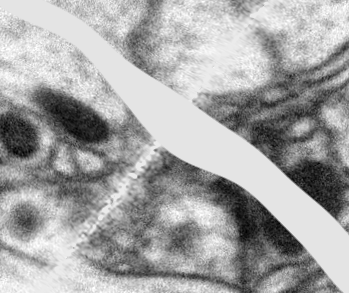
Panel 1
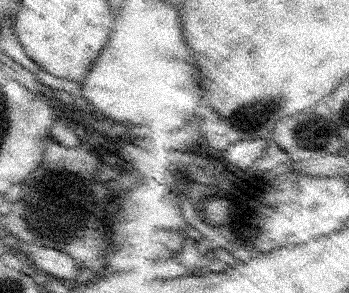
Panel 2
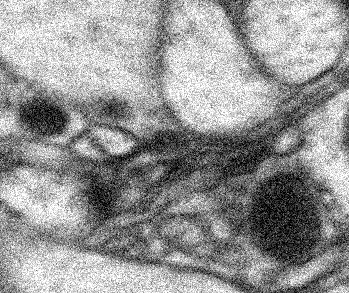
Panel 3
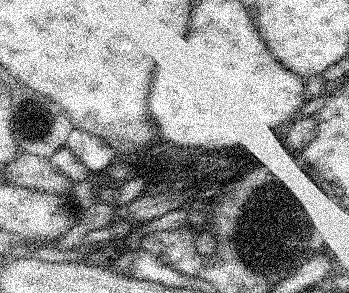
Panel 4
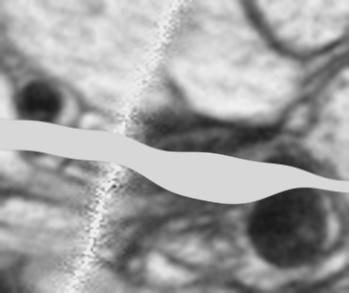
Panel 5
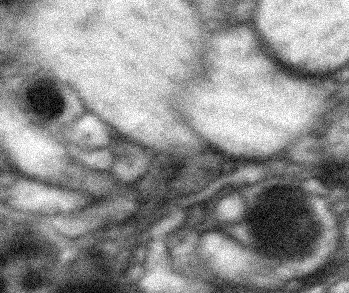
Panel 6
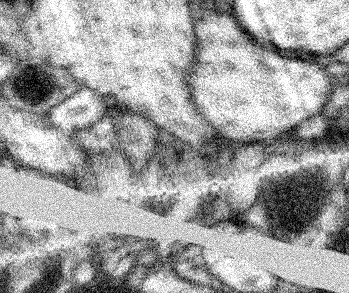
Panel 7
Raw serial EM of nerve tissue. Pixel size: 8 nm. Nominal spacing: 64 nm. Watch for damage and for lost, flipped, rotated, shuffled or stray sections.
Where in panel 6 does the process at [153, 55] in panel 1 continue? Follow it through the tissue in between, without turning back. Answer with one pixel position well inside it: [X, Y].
[245, 111]

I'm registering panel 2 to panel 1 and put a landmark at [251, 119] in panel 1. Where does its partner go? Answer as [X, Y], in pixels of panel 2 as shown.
[119, 137]

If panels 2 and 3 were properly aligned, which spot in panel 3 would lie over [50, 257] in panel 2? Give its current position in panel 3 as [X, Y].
[294, 272]

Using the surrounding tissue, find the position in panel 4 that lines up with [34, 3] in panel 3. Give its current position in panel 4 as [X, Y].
[32, 7]

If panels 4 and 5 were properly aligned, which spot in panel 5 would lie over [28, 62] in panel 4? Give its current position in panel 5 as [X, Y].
[34, 44]

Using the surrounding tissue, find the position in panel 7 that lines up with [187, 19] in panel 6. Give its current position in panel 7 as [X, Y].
[172, 2]

